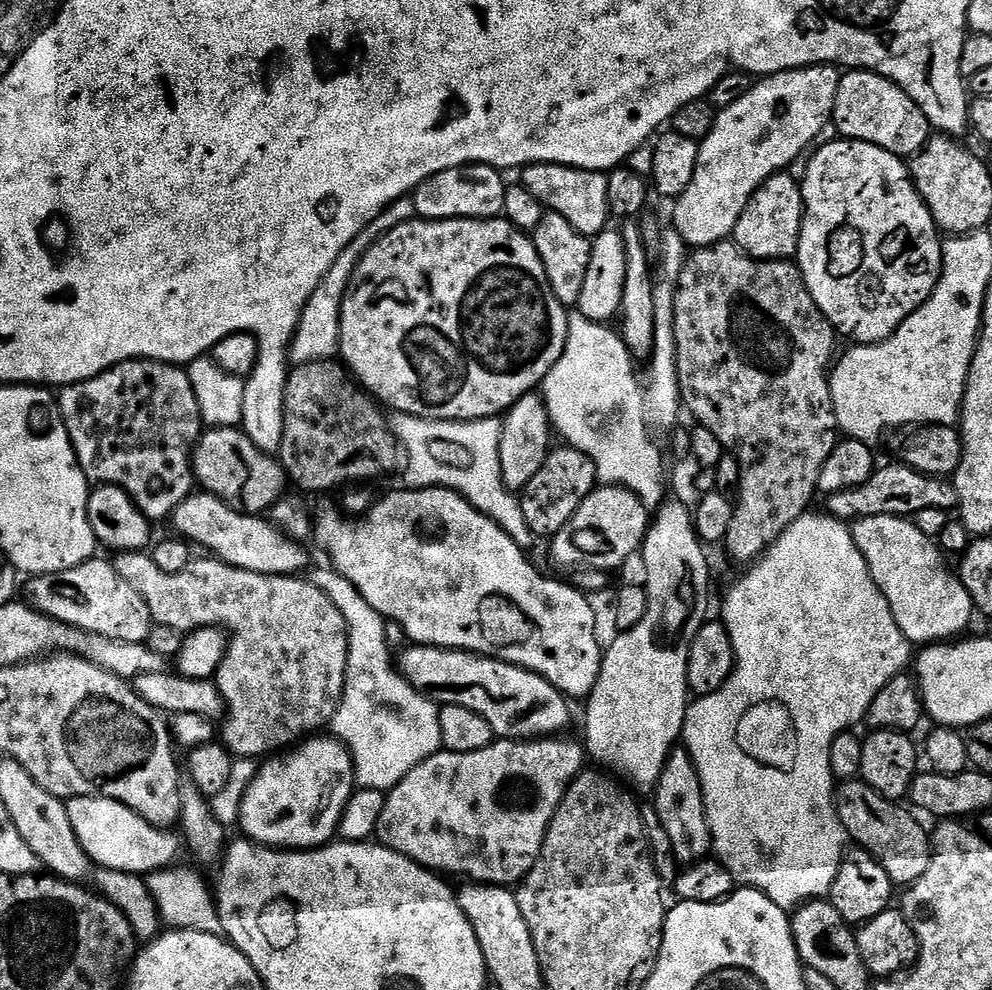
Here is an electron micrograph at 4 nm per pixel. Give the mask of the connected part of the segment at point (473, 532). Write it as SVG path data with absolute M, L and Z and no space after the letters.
M408 488L404 492L392 492L375 501L367 512L359 518L345 518L341 509L320 508L314 512L314 543L329 556L331 567L342 573L358 590L358 594L367 602L373 610L385 621L393 620L402 626L408 635L409 641L416 646L427 646L430 648L455 648L462 652L474 652L481 656L491 656L498 660L504 660L507 664L516 664L519 668L529 668L537 672L542 678L546 678L565 697L581 696L587 698L592 695L594 686L598 682L600 673L600 661L602 659L602 644L596 637L596 612L587 595L579 587L571 588L560 580L551 580L543 576L534 565L528 561L529 553L506 534L486 514L479 512L465 496L450 490L449 488Z

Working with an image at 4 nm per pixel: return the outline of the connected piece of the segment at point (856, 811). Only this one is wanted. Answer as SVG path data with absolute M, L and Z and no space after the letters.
M859 778L843 781L834 799L836 813L848 831L849 841L865 848L880 863L882 870L890 874L893 885L911 886L926 874L926 866L932 861L932 842L929 833L924 833L923 826L911 816L913 813L903 808L903 803L886 799Z

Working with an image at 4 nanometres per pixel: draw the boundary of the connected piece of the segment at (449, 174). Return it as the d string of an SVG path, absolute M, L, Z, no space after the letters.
M466 164L463 168L442 170L418 185L410 198L421 220L490 220L504 211L506 180L489 164Z

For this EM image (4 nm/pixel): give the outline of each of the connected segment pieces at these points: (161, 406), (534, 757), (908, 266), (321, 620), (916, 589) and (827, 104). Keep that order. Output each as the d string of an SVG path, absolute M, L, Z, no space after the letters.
M128 360L124 364L115 364L114 367L106 369L94 378L81 380L79 384L69 384L61 387L58 392L58 403L64 425L70 434L70 442L76 451L78 462L82 466L86 478L93 485L112 484L114 487L120 488L138 506L138 510L142 510L142 514L152 522L157 522L156 520L167 521L181 502L186 497L193 495L192 458L202 435L202 421L198 410L198 398L194 398L194 386L183 367L175 364L164 364L161 360Z
M500 738L482 750L436 752L426 762L414 766L387 793L382 818L376 823L375 839L437 874L469 876L469 881L476 884L519 885L540 856L550 822L569 784L586 768L585 745L560 739L564 738Z
M835 138L829 144L821 143L819 147L811 153L812 161L808 164L808 169L802 175L800 189L804 195L804 221L800 231L800 245L796 251L794 260L800 265L800 272L804 275L804 285L810 290L814 302L820 307L820 313L831 322L841 337L844 336L853 345L877 344L890 334L894 334L919 310L923 304L932 296L932 291L936 288L936 283L940 280L940 273L944 267L944 246L942 243L942 233L936 227L934 218L920 192L916 189L916 183L912 180L909 165L901 157L890 154L870 142L861 140L846 140Z
M147 551L117 552L114 556L114 563L118 574L122 574L122 578L126 578L126 582L130 582L130 586L134 586L134 590L138 594L142 594L146 606L150 606L150 614L155 623L165 624L183 634L193 632L199 628L219 628L230 637L228 653L222 658L222 662L218 666L214 677L216 689L222 694L226 709L226 715L222 720L222 743L224 747L236 758L264 758L269 754L279 753L281 750L287 749L289 746L295 745L297 742L327 729L338 710L340 699L346 686L348 627L346 626L346 618L342 614L342 610L338 610L338 606L334 606L334 602L330 602L328 595L322 590L318 590L318 586L314 586L306 578L299 578L297 575L271 576L270 574L258 574L257 572L230 566L225 560L208 559L200 560L200 558L194 558L188 563L186 570L178 570L178 574L166 574L166 570L160 569L158 562L154 562L154 558Z
M864 516L851 529L871 577L889 602L894 620L909 643L926 646L965 633L975 615L975 604L959 575L946 566L947 559L939 545L918 530L915 521L901 516Z
M830 64L791 68L788 72L776 72L772 76L763 77L759 82L753 83L746 98L738 98L734 106L719 109L714 130L710 130L705 140L699 141L700 153L698 166L694 170L694 182L690 182L684 193L674 200L674 230L689 249L708 248L712 244L727 241L752 195L772 176L791 169L788 167L821 139L820 131L826 126L829 127L832 119L840 77L841 73Z

